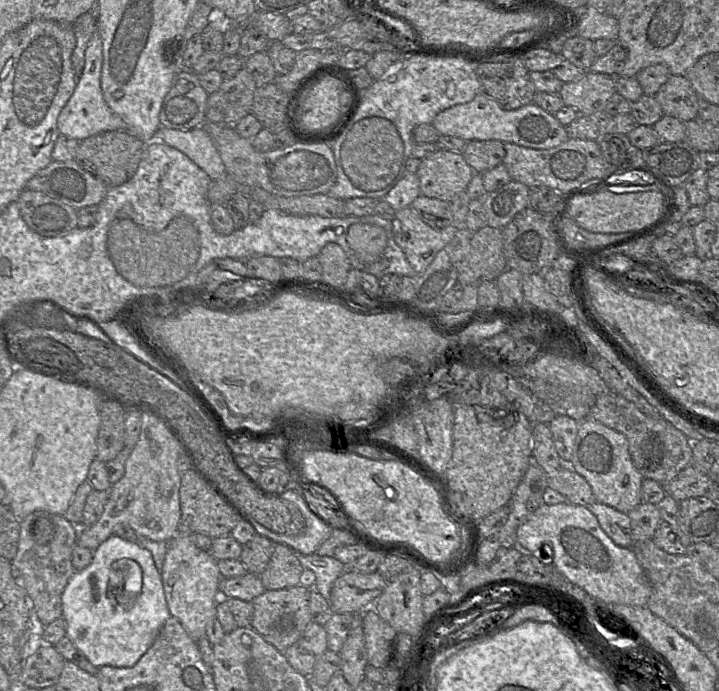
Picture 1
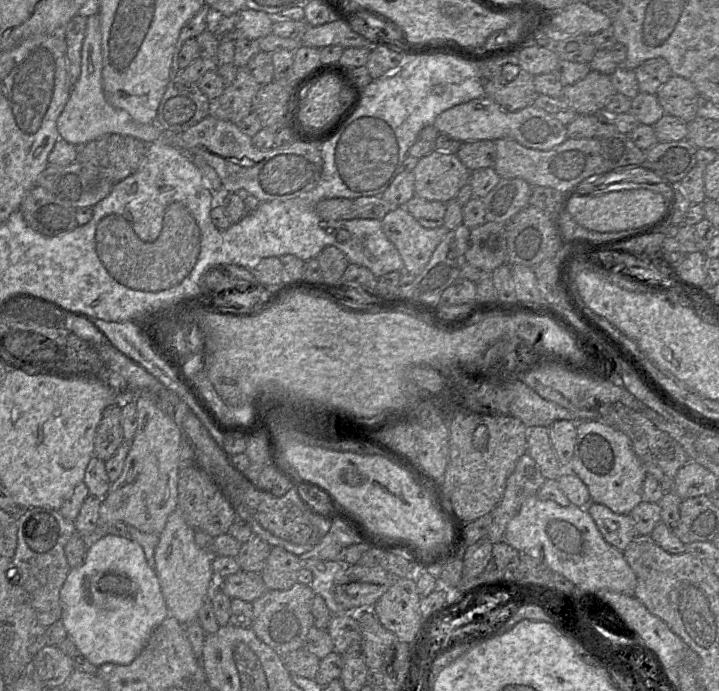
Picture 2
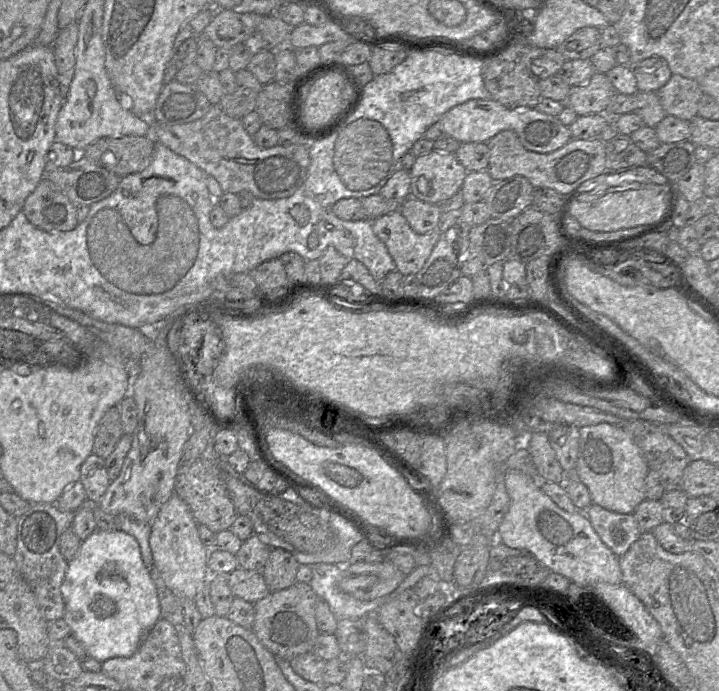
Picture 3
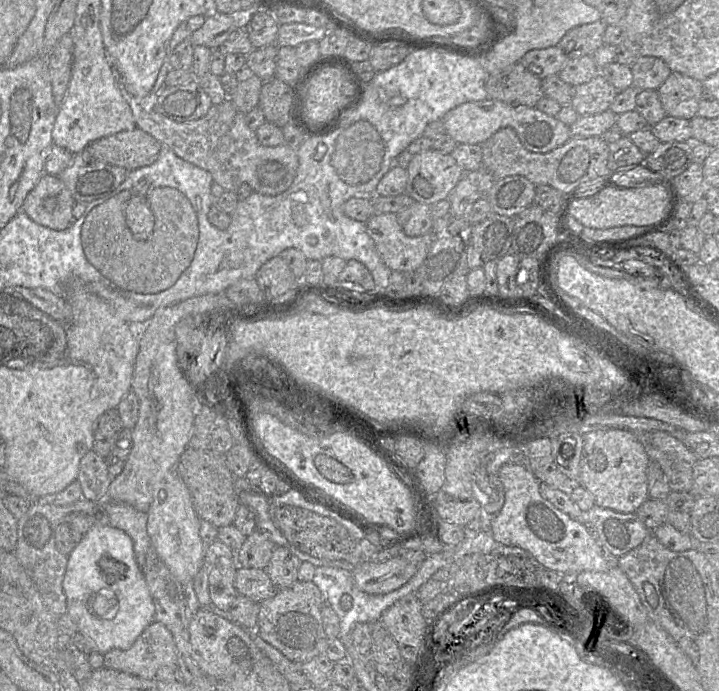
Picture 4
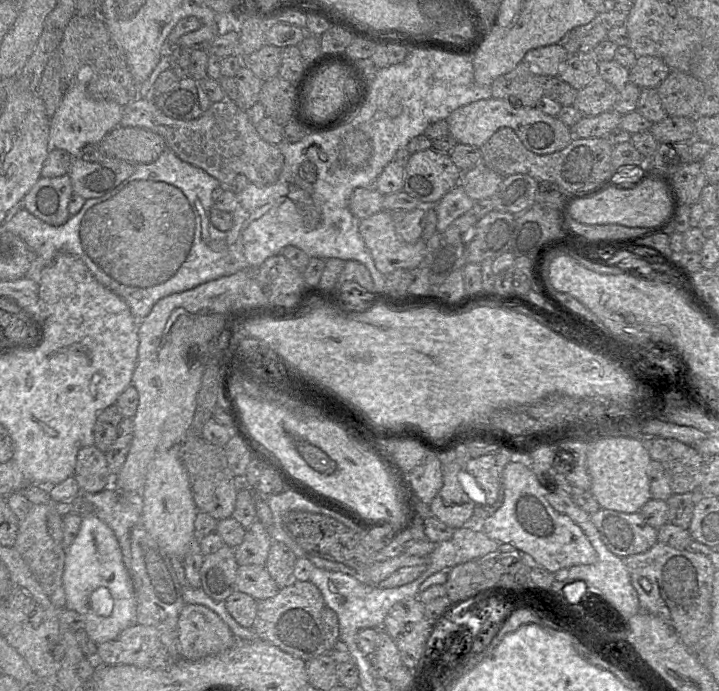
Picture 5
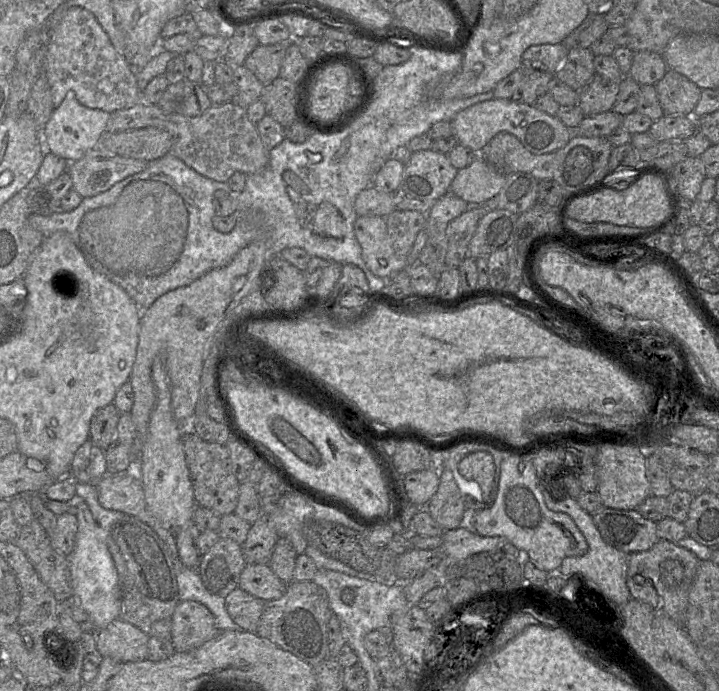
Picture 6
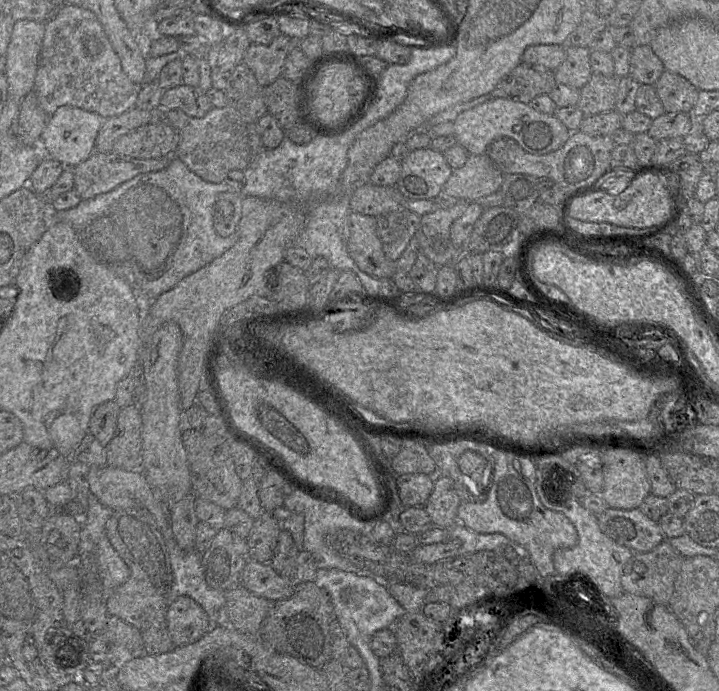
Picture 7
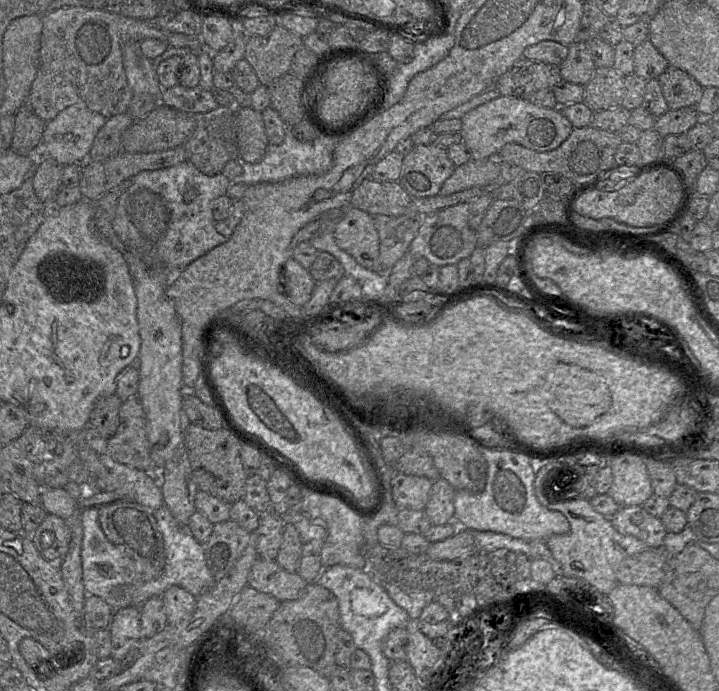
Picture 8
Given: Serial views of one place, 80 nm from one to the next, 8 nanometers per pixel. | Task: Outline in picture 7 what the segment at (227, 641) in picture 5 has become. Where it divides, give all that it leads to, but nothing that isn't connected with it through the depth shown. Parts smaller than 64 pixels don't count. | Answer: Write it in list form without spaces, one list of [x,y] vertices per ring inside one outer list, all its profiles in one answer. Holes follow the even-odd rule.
[[[180,596],[167,608],[166,626],[173,645],[178,647],[203,637],[210,630],[210,621],[197,602],[188,596]]]

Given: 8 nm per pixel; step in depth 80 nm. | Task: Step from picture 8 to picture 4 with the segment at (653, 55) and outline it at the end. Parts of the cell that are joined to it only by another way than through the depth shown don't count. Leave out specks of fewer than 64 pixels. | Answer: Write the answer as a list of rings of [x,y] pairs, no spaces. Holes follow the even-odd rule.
[[[637,57],[630,68],[633,86],[638,90],[657,90],[672,72],[668,65],[657,57]]]

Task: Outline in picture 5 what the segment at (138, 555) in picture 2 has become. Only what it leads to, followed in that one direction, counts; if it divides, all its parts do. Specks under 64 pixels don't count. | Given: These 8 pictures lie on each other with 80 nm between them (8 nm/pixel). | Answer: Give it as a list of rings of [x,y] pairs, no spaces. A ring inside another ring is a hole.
[[[95,514],[81,517],[79,533],[73,543],[65,549],[63,586],[66,594],[66,608],[78,612],[84,618],[86,633],[94,643],[101,644],[116,639],[123,630],[137,624],[136,599],[114,532]]]

